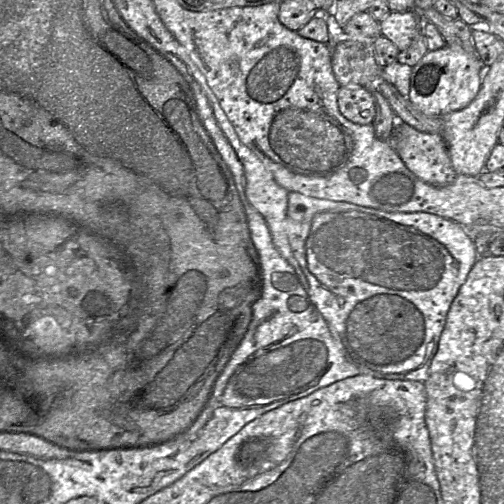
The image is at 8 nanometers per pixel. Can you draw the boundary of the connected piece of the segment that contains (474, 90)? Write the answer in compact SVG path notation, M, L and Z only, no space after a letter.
M445 45L428 51L412 67L410 89L407 98L422 113L429 116L445 116L467 107L478 94L485 68L477 53L470 54L459 45Z

